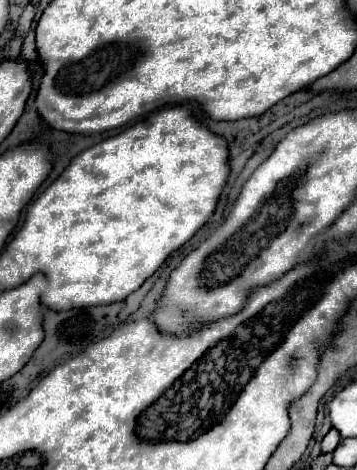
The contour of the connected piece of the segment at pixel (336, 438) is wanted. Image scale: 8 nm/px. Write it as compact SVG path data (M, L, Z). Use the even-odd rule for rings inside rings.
M331 429L331 431L323 437L323 441L321 441L321 451L323 451L323 453L331 453L331 451L335 451L335 447L339 445L339 441L341 441L339 431Z

